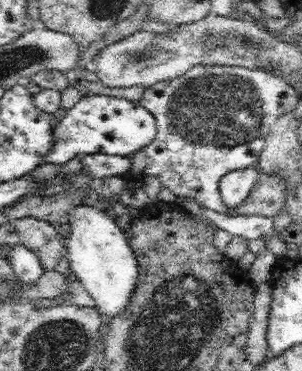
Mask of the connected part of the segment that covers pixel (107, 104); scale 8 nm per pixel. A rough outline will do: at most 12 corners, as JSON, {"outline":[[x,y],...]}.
{"outline":[[85,95],[58,121],[47,163],[126,157],[157,133],[140,101]]}

